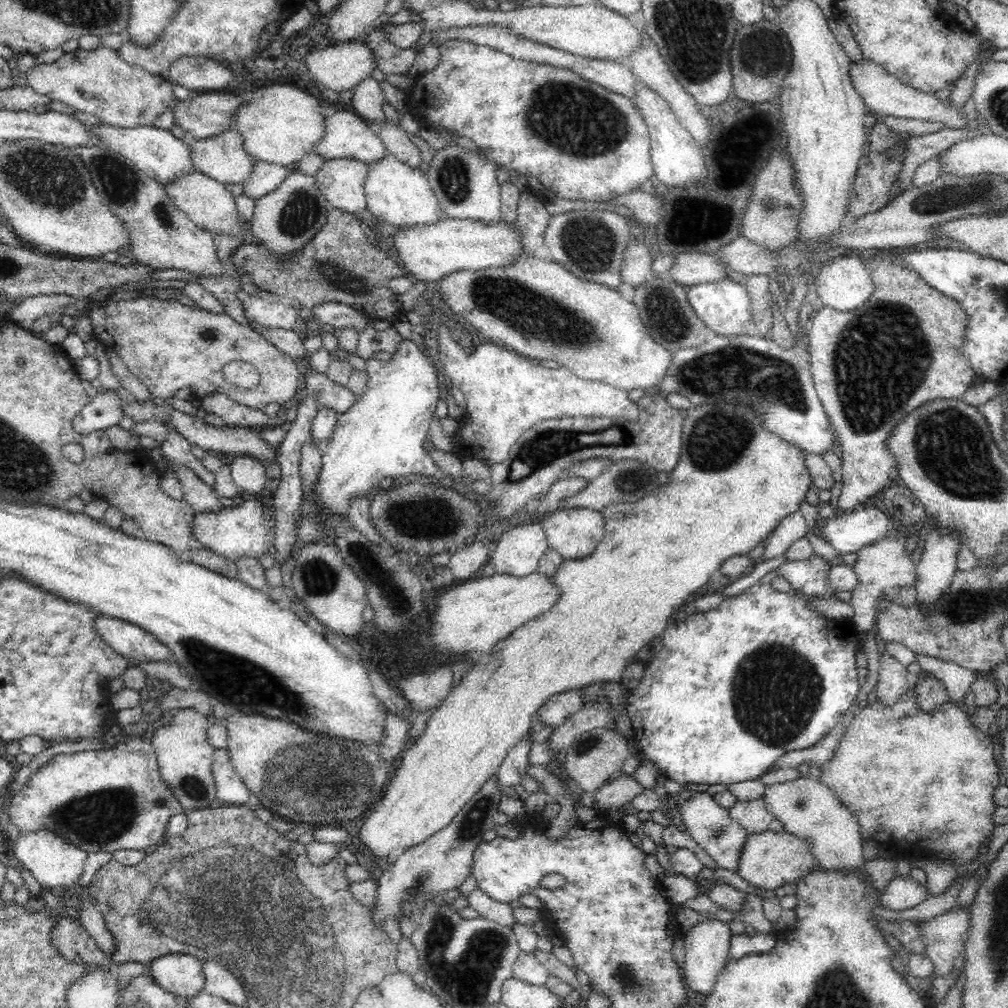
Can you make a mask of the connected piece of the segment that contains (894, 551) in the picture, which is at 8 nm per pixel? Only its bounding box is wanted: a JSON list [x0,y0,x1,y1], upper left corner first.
[849,535,917,632]

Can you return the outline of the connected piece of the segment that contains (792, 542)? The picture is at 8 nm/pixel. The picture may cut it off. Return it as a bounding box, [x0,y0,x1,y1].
[760,509,808,560]

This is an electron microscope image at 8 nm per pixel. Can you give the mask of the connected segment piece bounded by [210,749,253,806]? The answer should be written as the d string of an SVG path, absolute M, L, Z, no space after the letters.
M215 749L210 769L216 800L225 806L249 806L253 797L234 772L227 749Z

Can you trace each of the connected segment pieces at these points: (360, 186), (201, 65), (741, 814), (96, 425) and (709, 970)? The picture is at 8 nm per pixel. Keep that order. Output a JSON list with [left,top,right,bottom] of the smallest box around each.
[[316,159,370,216],[166,57,237,94],[729,800,774,834],[72,393,122,437],[684,921,730,995]]

